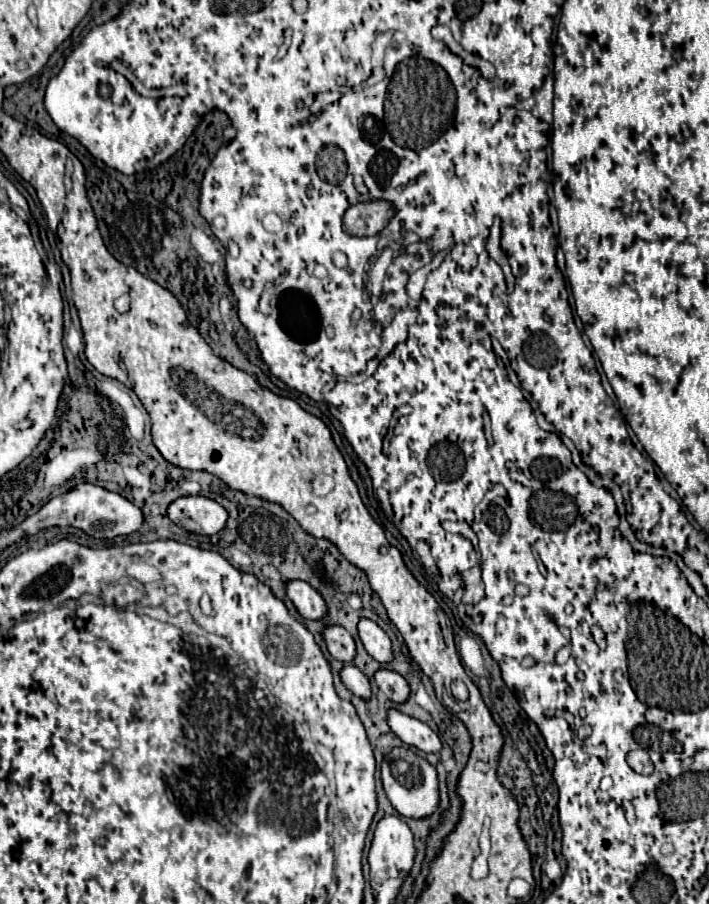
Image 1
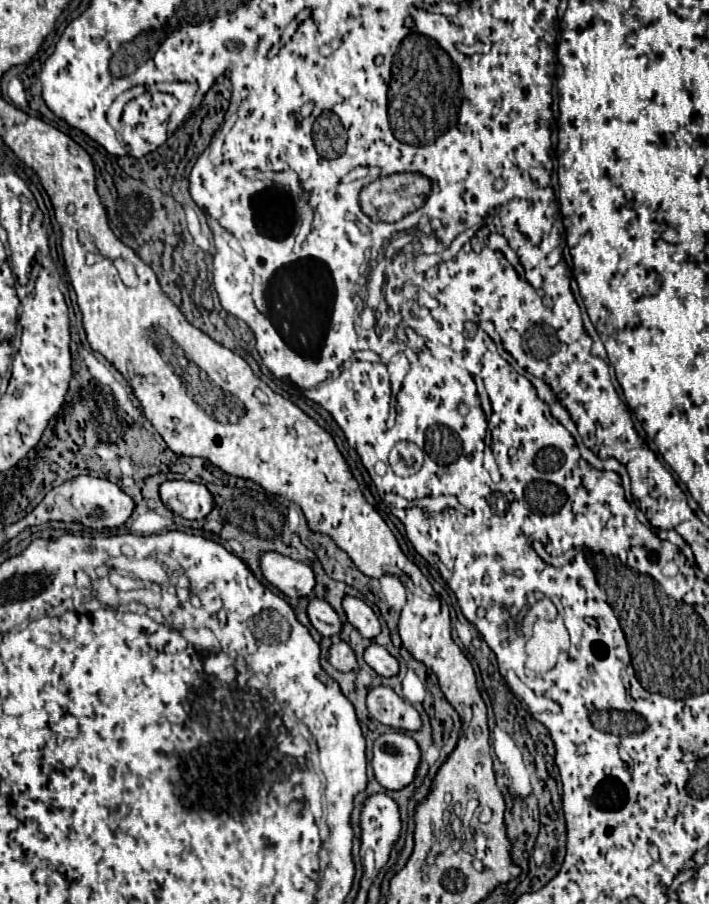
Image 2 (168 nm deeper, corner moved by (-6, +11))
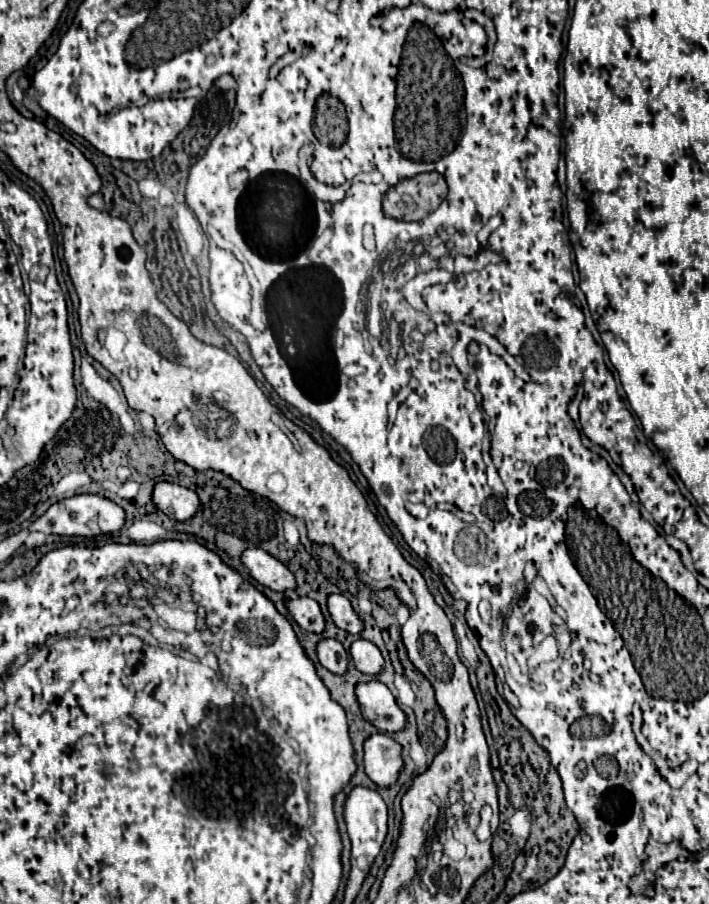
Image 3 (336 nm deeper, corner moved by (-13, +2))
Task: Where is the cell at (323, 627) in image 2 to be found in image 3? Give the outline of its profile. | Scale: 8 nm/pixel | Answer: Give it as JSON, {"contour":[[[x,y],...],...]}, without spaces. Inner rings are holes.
{"contour":[[[286,597],[284,605],[290,613],[290,617],[304,629],[312,633],[324,631],[324,617],[320,611],[320,605],[310,597]]]}

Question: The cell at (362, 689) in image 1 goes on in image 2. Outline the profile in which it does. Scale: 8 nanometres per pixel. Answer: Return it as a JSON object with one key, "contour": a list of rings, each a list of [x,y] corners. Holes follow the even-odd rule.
{"contour":[[[335,642],[329,650],[329,662],[339,670],[339,672],[351,672],[357,666],[357,656],[351,650],[349,644],[345,642]]]}

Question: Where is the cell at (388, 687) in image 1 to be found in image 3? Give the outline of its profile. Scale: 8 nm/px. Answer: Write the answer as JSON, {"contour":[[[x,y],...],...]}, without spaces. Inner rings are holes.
{"contour":[[[356,639],[350,649],[348,649],[352,661],[354,661],[354,667],[362,673],[370,673],[370,675],[376,675],[382,671],[382,665],[384,665],[384,659],[380,655],[380,649],[366,641],[366,639]]]}

